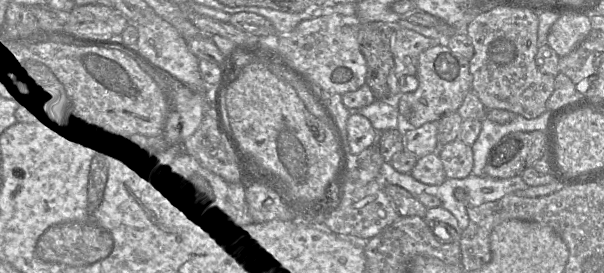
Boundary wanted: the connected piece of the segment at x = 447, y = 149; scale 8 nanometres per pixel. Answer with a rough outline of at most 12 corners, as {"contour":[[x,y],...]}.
{"contour":[[459,138],[438,146],[447,178],[472,174],[472,146]]}

